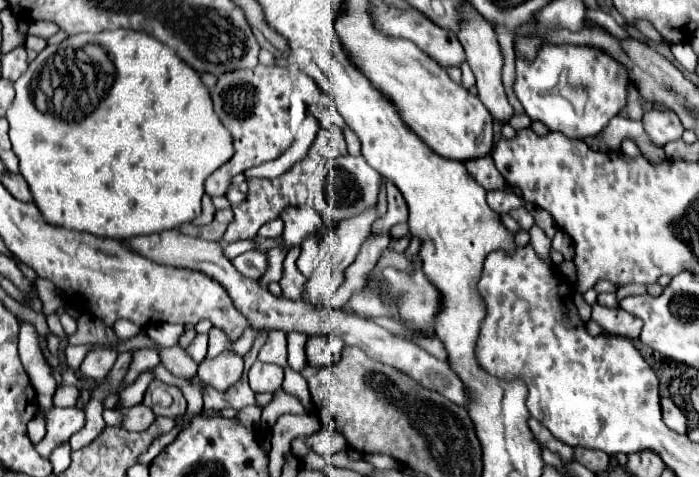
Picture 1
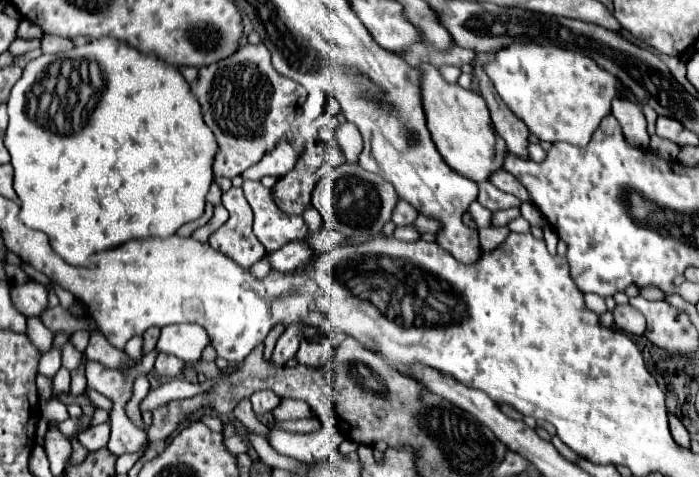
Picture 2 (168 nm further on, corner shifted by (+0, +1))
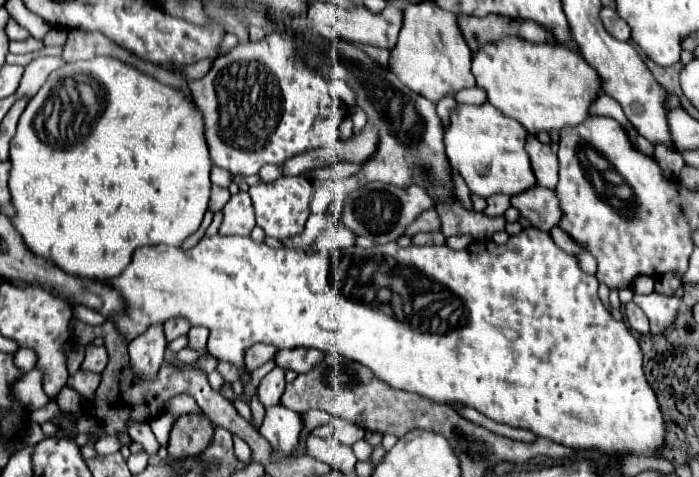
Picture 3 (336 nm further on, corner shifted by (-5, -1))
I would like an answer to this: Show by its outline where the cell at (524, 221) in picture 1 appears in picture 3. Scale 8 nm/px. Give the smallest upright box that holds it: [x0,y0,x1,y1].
[436,203,506,239]

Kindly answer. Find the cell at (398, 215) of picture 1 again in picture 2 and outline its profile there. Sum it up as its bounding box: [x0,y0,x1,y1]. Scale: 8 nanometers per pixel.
[393,199,419,225]

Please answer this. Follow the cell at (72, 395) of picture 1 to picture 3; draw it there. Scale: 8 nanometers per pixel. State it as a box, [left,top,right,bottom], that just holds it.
[82,345,108,373]

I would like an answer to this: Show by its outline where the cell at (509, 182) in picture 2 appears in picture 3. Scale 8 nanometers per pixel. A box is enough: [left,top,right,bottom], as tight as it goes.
[510,185,562,231]

